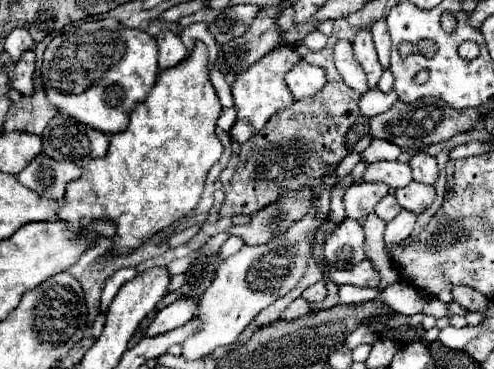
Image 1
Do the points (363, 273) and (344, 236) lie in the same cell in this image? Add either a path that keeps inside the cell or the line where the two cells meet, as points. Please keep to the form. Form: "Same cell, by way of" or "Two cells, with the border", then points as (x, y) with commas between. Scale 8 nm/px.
Two cells, with the border (327, 266), (334, 267), (337, 269), (351, 268), (355, 265), (358, 265), (360, 262), (362, 262), (362, 260), (364, 260), (364, 258), (367, 257)

